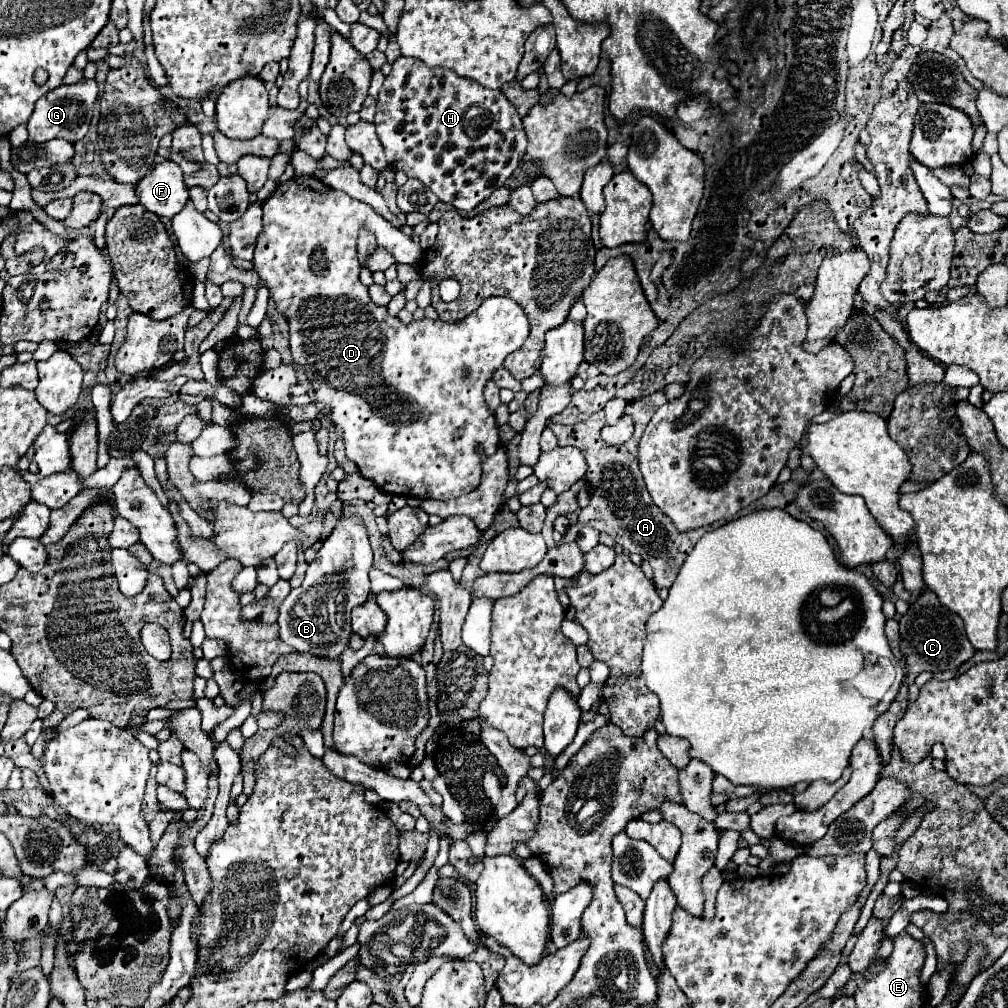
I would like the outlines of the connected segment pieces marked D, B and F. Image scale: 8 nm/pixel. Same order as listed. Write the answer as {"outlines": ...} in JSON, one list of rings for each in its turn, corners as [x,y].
{"outlines":[[[[297,176],[297,180],[291,180],[287,184],[279,184],[277,190],[263,202],[263,232],[257,238],[257,246],[255,246],[255,256],[253,256],[253,264],[255,270],[259,274],[259,278],[265,282],[265,286],[269,288],[269,294],[275,302],[277,312],[281,312],[287,318],[289,324],[289,344],[291,344],[291,356],[293,356],[293,364],[297,368],[301,368],[313,388],[315,394],[315,404],[321,410],[329,412],[329,418],[333,422],[333,426],[337,428],[337,432],[341,434],[343,442],[345,442],[345,452],[347,458],[353,460],[359,468],[359,472],[365,478],[371,478],[379,490],[387,492],[387,494],[403,494],[403,496],[419,496],[419,498],[437,498],[437,500],[451,500],[457,496],[463,496],[467,492],[471,492],[473,488],[477,488],[479,478],[481,478],[481,460],[475,454],[475,446],[481,444],[485,454],[491,456],[493,452],[497,452],[499,448],[499,436],[497,436],[497,424],[493,414],[487,410],[485,400],[483,400],[483,388],[485,384],[493,378],[493,372],[497,368],[503,366],[503,360],[515,352],[517,348],[523,346],[523,342],[529,336],[529,318],[525,316],[525,312],[521,310],[519,304],[515,304],[515,300],[509,300],[505,296],[489,296],[481,302],[481,306],[471,312],[467,318],[459,320],[459,322],[443,322],[443,320],[413,320],[409,324],[403,324],[397,316],[391,316],[387,312],[387,308],[375,306],[367,294],[367,286],[363,286],[359,282],[359,272],[361,272],[361,264],[357,260],[357,238],[361,230],[371,232],[377,238],[377,246],[387,248],[395,258],[399,258],[401,264],[415,264],[417,258],[423,254],[421,246],[417,246],[409,236],[405,236],[403,232],[399,232],[391,222],[387,222],[383,216],[379,216],[369,204],[351,198],[349,194],[335,190],[335,188],[327,188],[323,186],[319,180],[315,180],[311,184],[313,178],[307,176]]],[[[343,510],[337,514],[337,526],[323,540],[317,558],[309,564],[303,584],[291,590],[279,608],[281,640],[297,652],[339,658],[351,636],[351,610],[363,604],[371,592],[371,564],[373,550],[365,522],[357,514]]],[[[161,160],[135,184],[135,196],[149,212],[173,218],[185,206],[189,192],[183,184],[181,168],[171,160]]]]}

